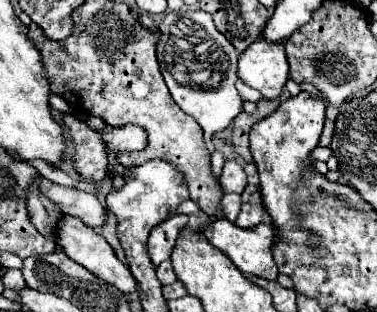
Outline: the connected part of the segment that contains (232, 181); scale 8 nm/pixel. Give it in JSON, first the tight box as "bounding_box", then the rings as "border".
{"bounding_box":[221,160,247,194],"border":[[[227,160],[225,166],[223,166],[223,174],[221,174],[221,186],[223,186],[223,192],[237,192],[241,194],[243,188],[247,186],[247,174],[243,170],[243,166],[235,160]]]}

